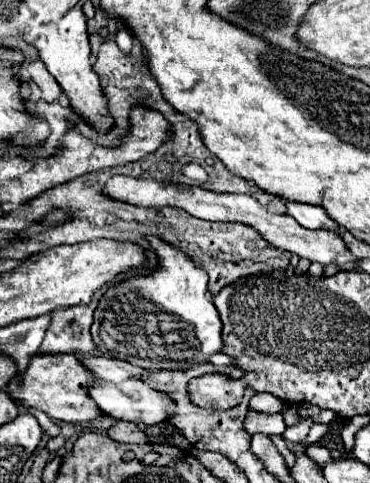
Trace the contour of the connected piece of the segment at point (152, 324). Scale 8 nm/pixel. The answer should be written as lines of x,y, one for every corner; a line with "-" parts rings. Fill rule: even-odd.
150,238
162,266
150,276
134,276
112,286
94,312
92,338
100,354
108,354
146,370
186,370
204,364
212,354
222,352
222,322
216,306
208,300
208,274
184,252
-
178,332
178,340
168,342
166,334

